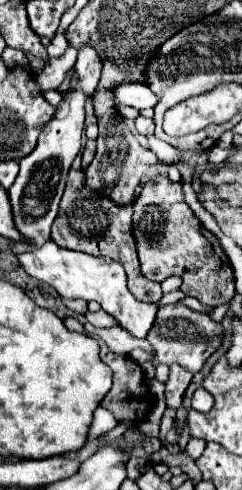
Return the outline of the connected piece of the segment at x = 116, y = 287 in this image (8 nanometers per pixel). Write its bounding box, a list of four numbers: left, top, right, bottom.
[18,241,158,339]

